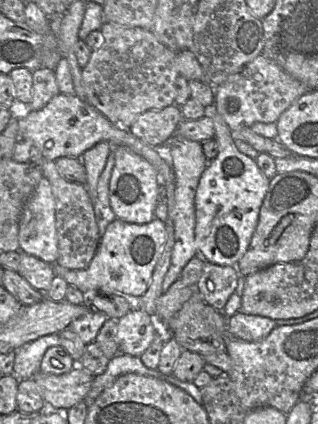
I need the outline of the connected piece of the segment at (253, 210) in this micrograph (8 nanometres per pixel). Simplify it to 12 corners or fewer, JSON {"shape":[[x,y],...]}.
{"shape":[[215,106],[218,154],[197,187],[195,242],[231,266],[250,245],[270,179]]}

